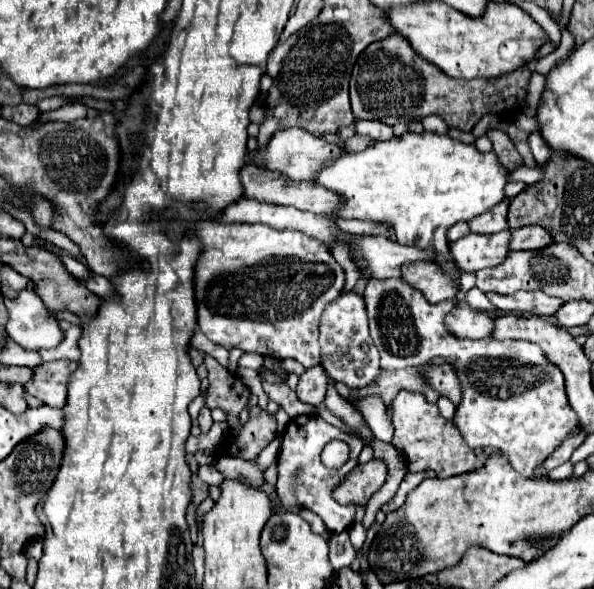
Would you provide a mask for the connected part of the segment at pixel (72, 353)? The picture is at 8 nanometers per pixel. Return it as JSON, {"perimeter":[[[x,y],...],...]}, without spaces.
{"perimeter":[[[61,322],[61,328],[65,328],[65,338],[63,342],[53,348],[53,350],[43,350],[43,362],[51,360],[79,360],[79,336],[81,336],[81,326],[73,326],[69,322]]]}

